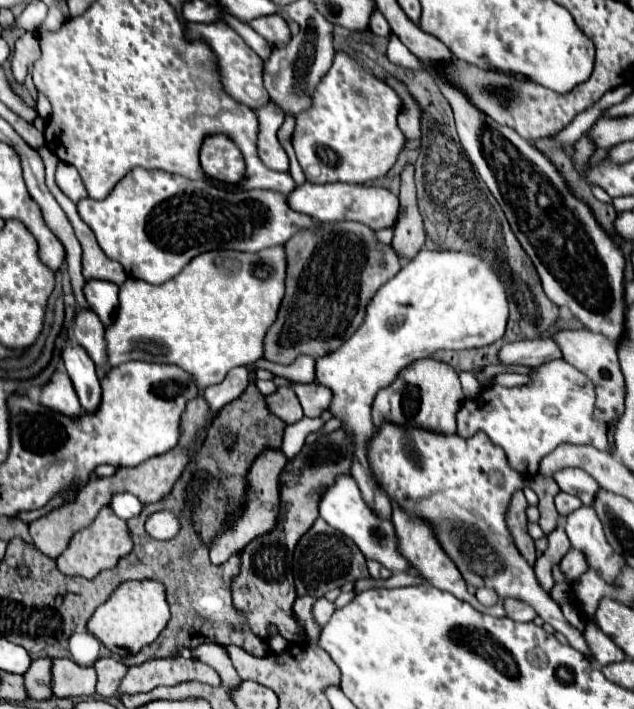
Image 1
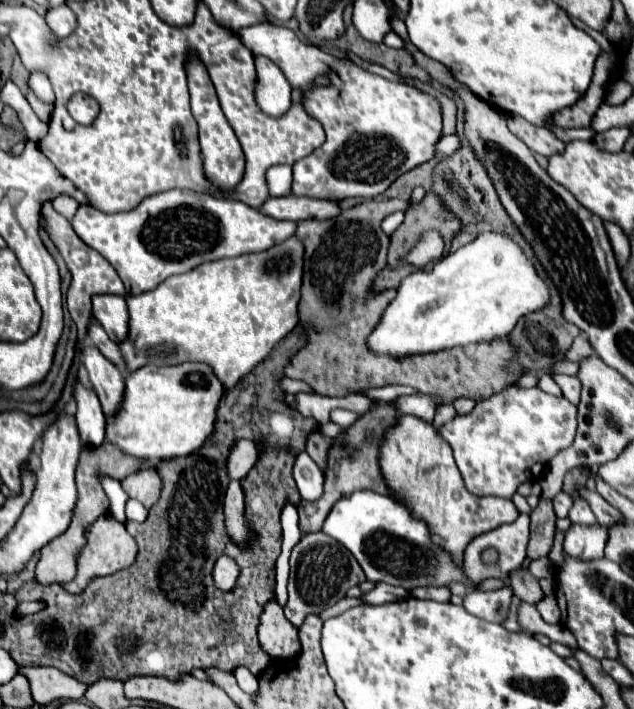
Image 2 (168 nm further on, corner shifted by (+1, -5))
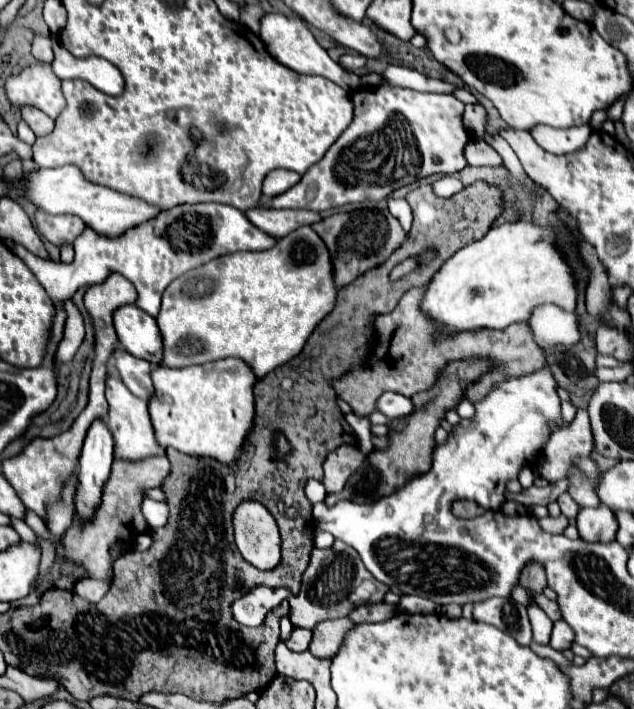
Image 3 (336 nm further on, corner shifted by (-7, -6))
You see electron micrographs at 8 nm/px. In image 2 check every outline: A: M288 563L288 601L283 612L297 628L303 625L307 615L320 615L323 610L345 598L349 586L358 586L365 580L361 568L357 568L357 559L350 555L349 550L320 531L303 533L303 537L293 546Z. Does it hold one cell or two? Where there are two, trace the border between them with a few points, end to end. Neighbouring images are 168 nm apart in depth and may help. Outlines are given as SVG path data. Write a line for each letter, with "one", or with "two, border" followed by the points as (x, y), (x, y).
A: one

